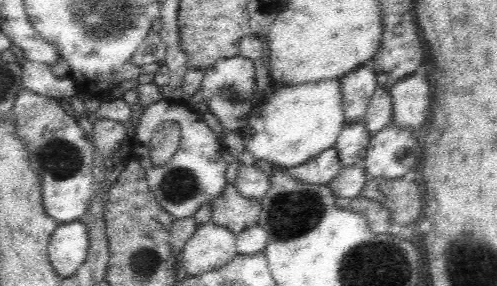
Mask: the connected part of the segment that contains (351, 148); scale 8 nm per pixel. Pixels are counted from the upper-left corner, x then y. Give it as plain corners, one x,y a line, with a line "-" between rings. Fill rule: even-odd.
363,121
345,123
333,147
340,156
341,164
364,167
370,136

